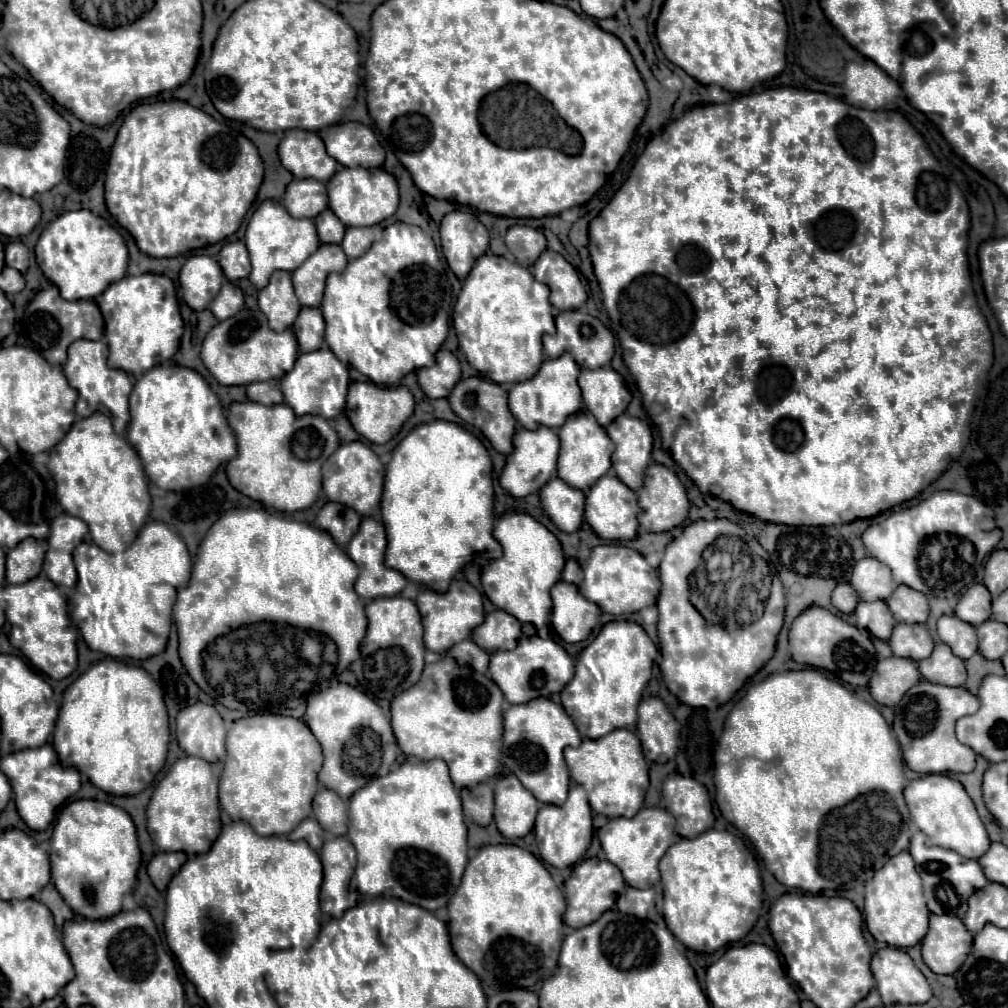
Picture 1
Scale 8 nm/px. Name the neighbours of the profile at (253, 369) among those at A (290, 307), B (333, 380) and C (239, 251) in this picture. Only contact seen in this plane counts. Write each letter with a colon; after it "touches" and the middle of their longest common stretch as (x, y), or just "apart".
A: touches (268, 323)
B: touches (291, 368)
C: apart

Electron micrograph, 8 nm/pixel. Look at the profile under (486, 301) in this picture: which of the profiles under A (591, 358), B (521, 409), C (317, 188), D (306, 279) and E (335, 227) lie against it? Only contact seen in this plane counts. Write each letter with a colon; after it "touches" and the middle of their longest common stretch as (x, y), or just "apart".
A: touches (548, 333)
B: touches (532, 377)
C: apart
D: apart
E: apart

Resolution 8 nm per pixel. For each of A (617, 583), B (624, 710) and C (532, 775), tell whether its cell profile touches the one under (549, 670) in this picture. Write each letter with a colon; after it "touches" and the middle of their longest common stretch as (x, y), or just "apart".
A: apart
B: touches (572, 677)
C: touches (529, 700)

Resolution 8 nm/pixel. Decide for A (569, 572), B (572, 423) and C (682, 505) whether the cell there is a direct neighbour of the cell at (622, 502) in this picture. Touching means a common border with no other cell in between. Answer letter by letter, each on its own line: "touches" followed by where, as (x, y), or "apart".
A: apart
B: touches (597, 480)
C: touches (639, 511)

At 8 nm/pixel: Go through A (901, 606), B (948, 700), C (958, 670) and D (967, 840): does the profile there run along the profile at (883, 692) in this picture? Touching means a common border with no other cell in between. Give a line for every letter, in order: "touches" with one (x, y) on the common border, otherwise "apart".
A: apart
B: touches (906, 691)
C: touches (918, 670)
D: apart

